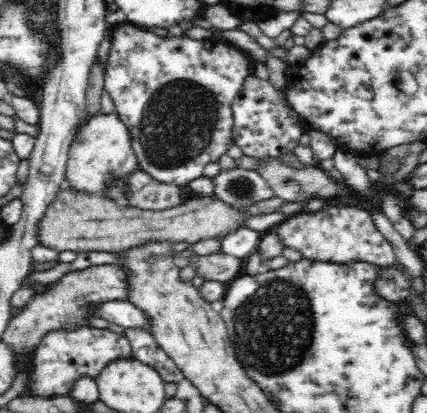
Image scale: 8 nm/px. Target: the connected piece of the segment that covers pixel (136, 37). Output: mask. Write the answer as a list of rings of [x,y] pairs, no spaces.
[[[128,22],[122,23],[114,33],[112,33],[112,48],[105,68],[105,82],[103,85],[104,91],[112,98],[115,107],[115,113],[121,122],[128,126],[128,133],[130,133],[130,143],[132,150],[136,154],[137,165],[139,170],[152,177],[154,181],[165,184],[174,184],[181,186],[188,182],[204,176],[204,167],[212,161],[216,161],[221,155],[226,153],[226,150],[233,144],[232,141],[232,127],[233,127],[233,111],[231,108],[232,103],[236,99],[240,88],[244,85],[244,79],[253,73],[252,63],[254,62],[250,56],[244,54],[240,49],[235,49],[235,46],[229,42],[221,42],[216,39],[206,41],[196,41],[187,36],[173,37],[164,39],[158,37],[154,33],[149,32],[134,26]]]

